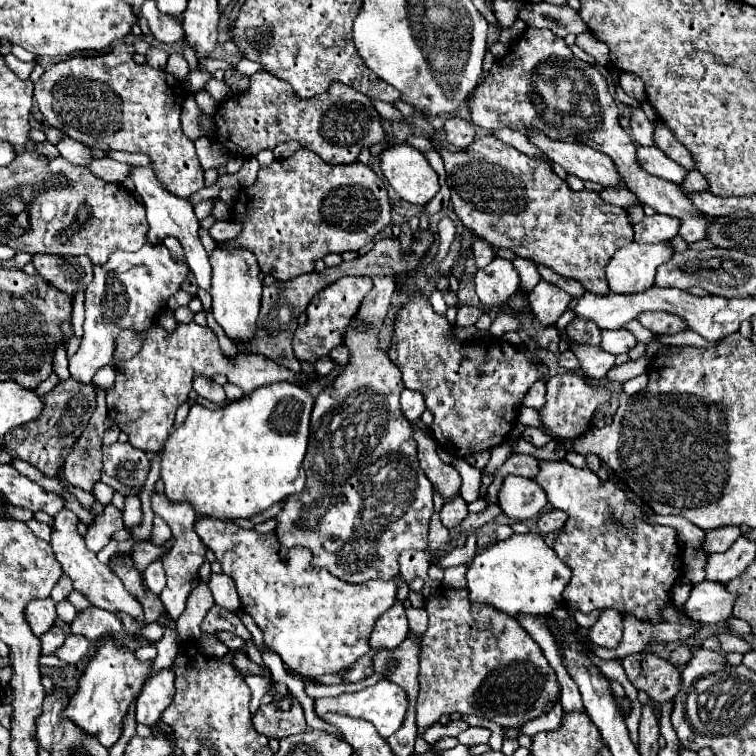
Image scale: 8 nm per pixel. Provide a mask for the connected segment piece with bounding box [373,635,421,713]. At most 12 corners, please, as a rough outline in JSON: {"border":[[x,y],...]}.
{"border":[[409,635],[397,649],[375,655],[375,673],[409,695],[415,713],[419,639]]}

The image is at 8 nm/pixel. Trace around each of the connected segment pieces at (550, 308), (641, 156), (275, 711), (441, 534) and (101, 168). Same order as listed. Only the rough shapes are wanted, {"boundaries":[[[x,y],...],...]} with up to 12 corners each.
{"boundaries":[[[543,279],[529,291],[531,311],[545,327],[571,301]],[[637,147],[643,171],[681,185],[689,171],[657,147]],[[291,697],[289,711],[277,703],[253,715],[257,733],[283,739],[305,731],[303,707]],[[439,513],[429,525],[429,549],[443,555],[449,547],[449,531]],[[93,159],[89,169],[103,181],[121,183],[133,165]]]}

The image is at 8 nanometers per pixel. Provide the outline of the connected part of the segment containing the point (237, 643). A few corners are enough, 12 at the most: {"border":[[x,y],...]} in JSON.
{"border":[[219,631],[217,637],[229,649],[241,649],[245,645],[241,637]]}

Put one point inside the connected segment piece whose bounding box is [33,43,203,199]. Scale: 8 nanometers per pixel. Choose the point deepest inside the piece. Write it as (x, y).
(110, 103)

